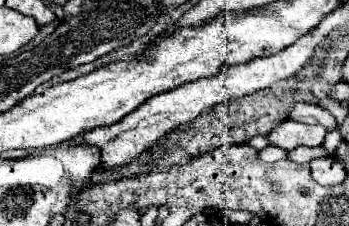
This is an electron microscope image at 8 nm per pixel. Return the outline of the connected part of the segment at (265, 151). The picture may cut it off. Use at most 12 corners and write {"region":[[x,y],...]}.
{"region":[[266,146],[258,152],[262,162],[268,164],[284,160],[288,152]]}

